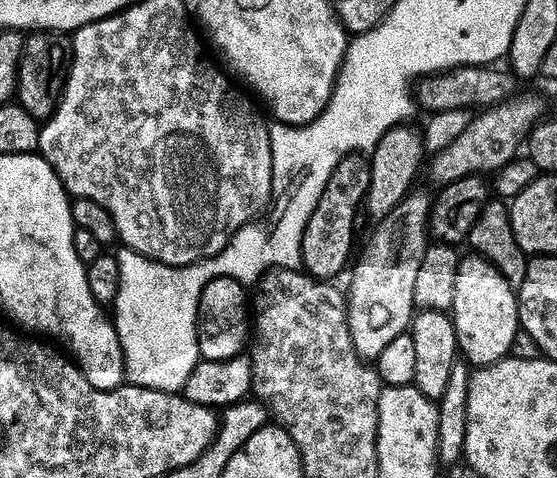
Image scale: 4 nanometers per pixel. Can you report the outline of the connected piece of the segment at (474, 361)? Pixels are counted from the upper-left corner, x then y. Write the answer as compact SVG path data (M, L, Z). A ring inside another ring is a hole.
M469 254L466 260L464 257L458 263L451 315L459 338L460 355L474 369L495 366L501 360L510 359L517 336L522 332L517 293L518 289L511 287L507 278L481 256Z

